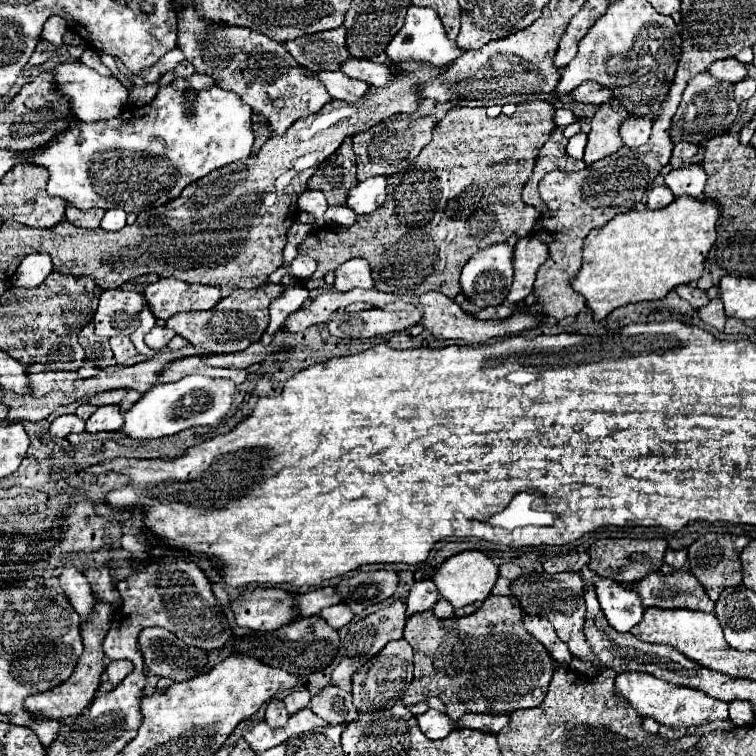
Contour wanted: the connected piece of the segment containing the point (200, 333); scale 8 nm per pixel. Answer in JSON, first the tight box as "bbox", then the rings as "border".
{"bbox":[166,283,282,353],"border":[[[282,283],[266,285],[252,291],[234,291],[230,297],[224,297],[214,309],[210,311],[194,311],[194,313],[178,313],[166,321],[166,327],[174,329],[182,335],[190,345],[204,347],[204,349],[218,349],[218,345],[226,345],[228,353],[238,353],[250,347],[252,343],[260,341],[262,333],[268,327],[268,305],[276,299],[282,291]]]}

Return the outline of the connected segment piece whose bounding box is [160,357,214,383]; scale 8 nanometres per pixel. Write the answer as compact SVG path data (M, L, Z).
M190 357L190 359L182 359L178 363L170 363L170 371L166 371L166 375L160 375L160 383L164 381L178 381L186 375L192 375L192 373L198 373L198 375L212 375L214 371L202 363L200 357Z

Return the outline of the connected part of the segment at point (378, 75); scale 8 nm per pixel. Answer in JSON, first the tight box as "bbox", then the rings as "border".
{"bbox":[340,59,396,85],"border":[[[346,59],[340,67],[342,73],[346,73],[348,77],[352,79],[360,79],[368,85],[386,85],[390,81],[396,79],[396,71],[390,69],[386,63],[380,63],[380,61],[368,61],[368,59]]]}

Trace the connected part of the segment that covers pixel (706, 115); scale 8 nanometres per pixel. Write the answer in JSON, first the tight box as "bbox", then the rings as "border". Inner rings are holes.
{"bbox":[672,71,738,143],"border":[[[702,71],[688,81],[688,85],[682,93],[680,107],[672,119],[672,139],[702,143],[710,137],[722,135],[732,127],[736,113],[738,113],[738,103],[734,101],[734,85],[722,83],[722,81],[714,79],[708,71]]]}

